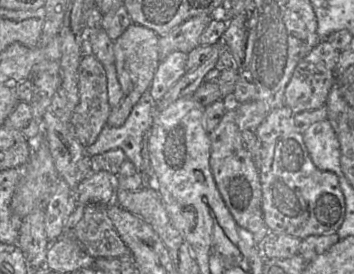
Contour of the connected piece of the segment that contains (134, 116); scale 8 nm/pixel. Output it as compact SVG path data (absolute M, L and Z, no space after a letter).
M147 89L124 124L120 127L105 125L95 143L85 149L86 155L93 157L121 149L135 168L142 172L142 143L145 136L148 136L155 116L155 103Z

